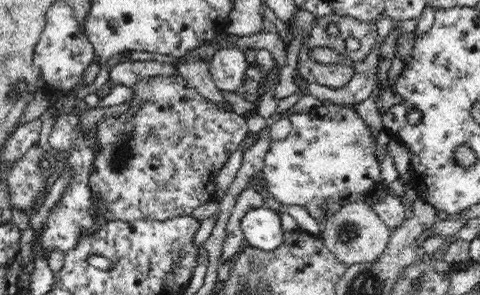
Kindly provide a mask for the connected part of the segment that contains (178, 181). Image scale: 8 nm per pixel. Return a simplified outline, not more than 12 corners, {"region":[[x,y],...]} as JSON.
{"region":[[180,73],[95,125],[104,221],[213,200],[248,131]]}

